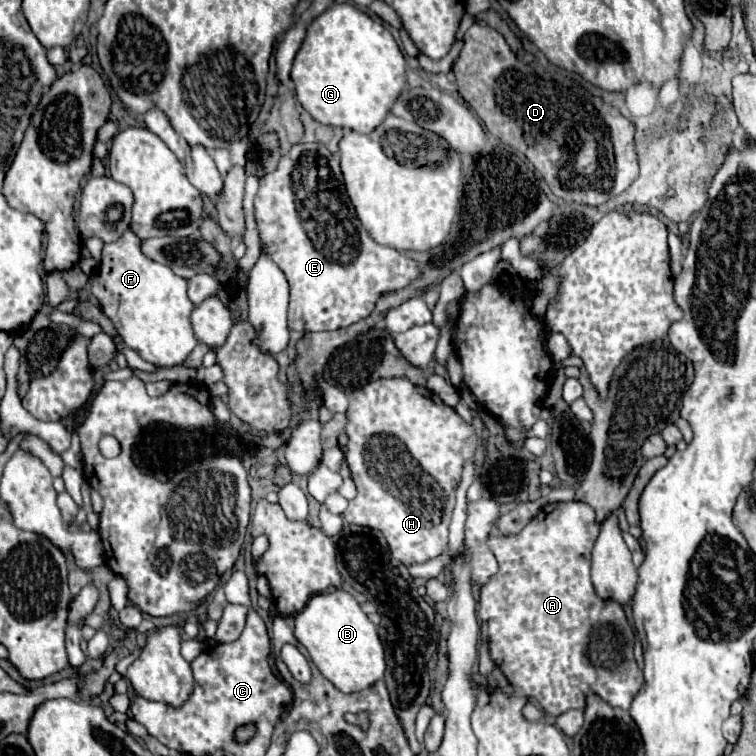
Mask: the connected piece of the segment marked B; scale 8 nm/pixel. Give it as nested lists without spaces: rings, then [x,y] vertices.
[[[344,590],[316,594],[306,608],[296,614],[294,636],[308,650],[320,674],[344,694],[360,692],[384,678],[386,660],[378,630],[362,612],[360,604]]]

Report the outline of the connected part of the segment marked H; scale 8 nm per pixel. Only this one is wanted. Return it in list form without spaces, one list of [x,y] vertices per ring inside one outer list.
[[[398,378],[374,380],[368,382],[364,388],[354,390],[350,394],[350,406],[346,416],[346,462],[358,488],[358,496],[350,500],[348,508],[344,510],[346,522],[380,530],[394,558],[398,558],[404,566],[410,566],[414,562],[426,562],[442,554],[448,544],[448,524],[454,510],[454,494],[460,484],[462,468],[466,460],[474,456],[474,450],[478,446],[474,426],[464,422],[454,408],[446,406],[428,388]]]

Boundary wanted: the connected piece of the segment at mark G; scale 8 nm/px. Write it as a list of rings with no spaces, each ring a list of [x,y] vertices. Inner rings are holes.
[[[332,4],[308,28],[292,66],[296,98],[320,124],[370,134],[406,88],[406,60],[394,36],[352,4]]]

